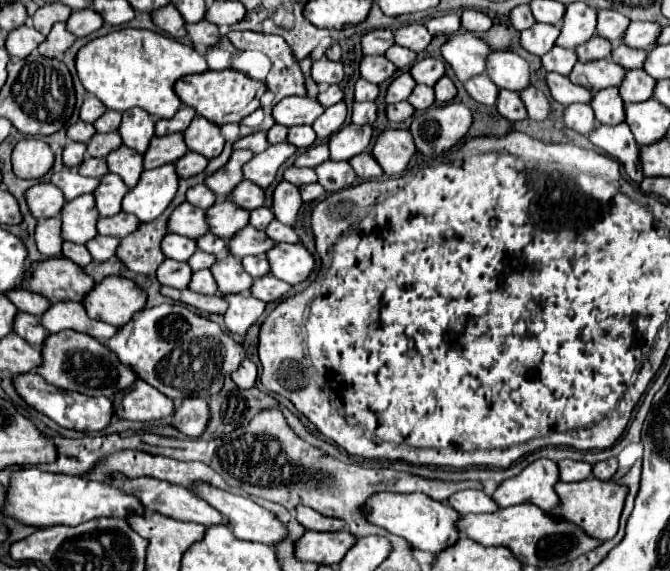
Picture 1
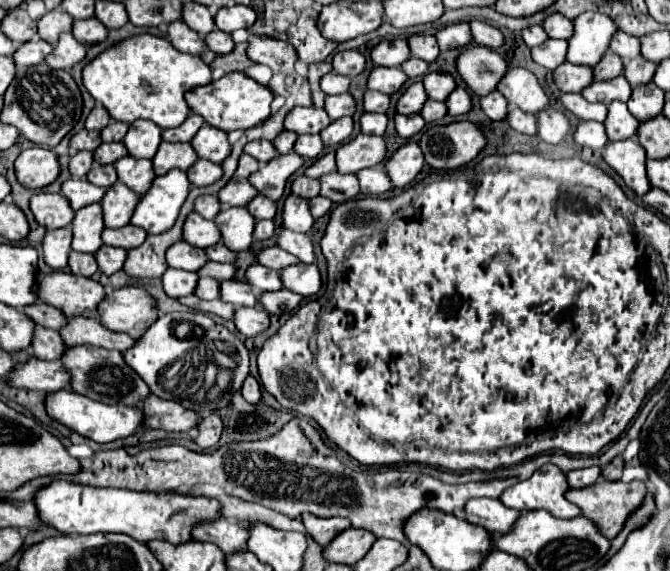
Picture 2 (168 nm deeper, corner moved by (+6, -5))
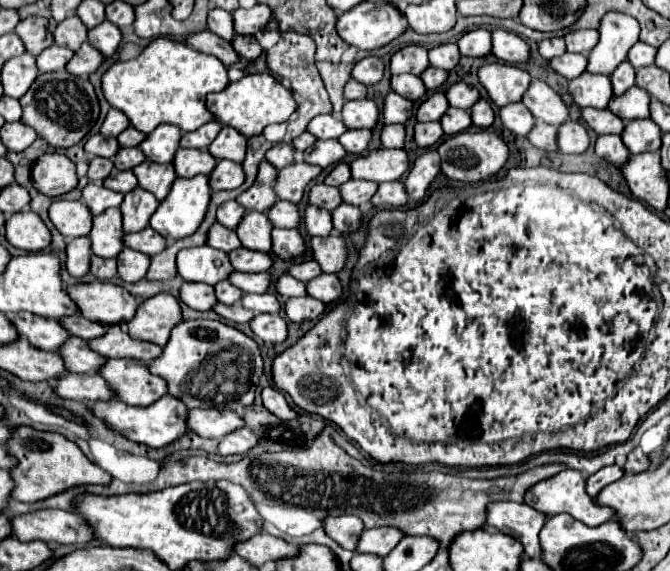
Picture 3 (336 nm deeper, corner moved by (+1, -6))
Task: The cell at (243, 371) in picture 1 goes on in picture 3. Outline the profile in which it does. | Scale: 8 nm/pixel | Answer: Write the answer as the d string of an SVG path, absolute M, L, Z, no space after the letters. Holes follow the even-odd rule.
M265 387L265 389L261 391L261 397L263 397L263 405L265 405L273 415L277 415L279 419L291 421L291 419L297 419L297 417L299 417L299 413L295 411L295 407L287 401L287 397L285 397L281 391L277 391L277 389L273 389L273 387Z

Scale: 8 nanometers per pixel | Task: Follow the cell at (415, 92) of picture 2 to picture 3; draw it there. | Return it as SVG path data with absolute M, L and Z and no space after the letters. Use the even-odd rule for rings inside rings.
M441 91L431 93L417 111L417 121L441 121L441 117L447 113L449 101Z

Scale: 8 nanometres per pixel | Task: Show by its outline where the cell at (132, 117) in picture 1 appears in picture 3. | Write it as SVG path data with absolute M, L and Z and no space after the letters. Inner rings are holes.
M159 125L155 131L147 135L147 139L139 145L141 151L155 163L171 163L175 151L179 149L183 133L175 125Z

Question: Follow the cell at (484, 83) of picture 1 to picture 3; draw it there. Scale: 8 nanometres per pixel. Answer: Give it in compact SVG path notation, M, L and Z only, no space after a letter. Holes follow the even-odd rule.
M513 103L511 107L501 107L499 115L501 115L503 125L521 137L525 137L527 131L531 131L535 127L535 117L523 103Z

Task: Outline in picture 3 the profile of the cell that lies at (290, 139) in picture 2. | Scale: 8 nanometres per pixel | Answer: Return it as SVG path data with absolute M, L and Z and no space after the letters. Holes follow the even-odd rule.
M305 131L303 135L299 135L299 137L293 141L293 147L295 147L295 151L297 151L297 153L303 153L303 151L305 151L307 147L311 147L315 141L317 141L317 139L315 139L311 133L307 133L307 131Z

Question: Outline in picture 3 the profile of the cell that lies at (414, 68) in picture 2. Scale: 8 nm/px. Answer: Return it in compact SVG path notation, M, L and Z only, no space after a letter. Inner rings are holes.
M429 67L429 69L421 75L421 79L423 79L423 83L427 85L429 91L437 91L437 89L447 81L447 77L449 77L449 73L443 71L443 69L437 69L437 67Z

